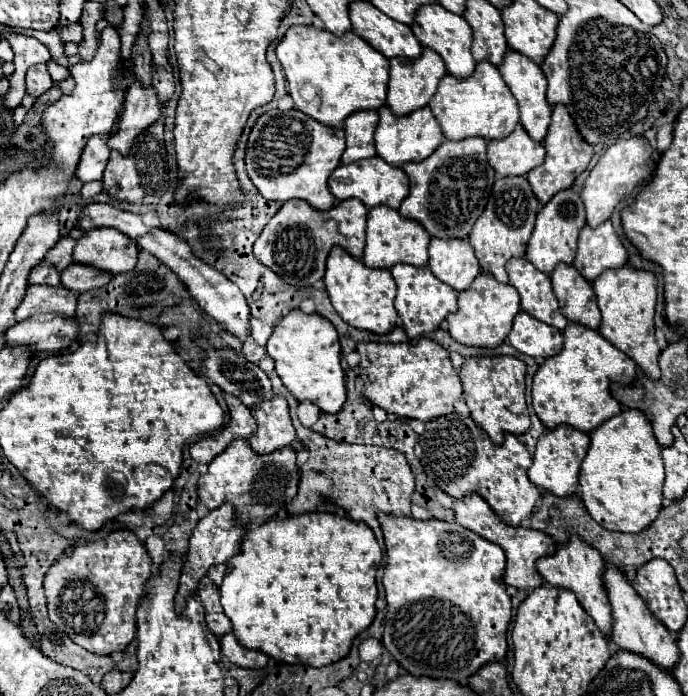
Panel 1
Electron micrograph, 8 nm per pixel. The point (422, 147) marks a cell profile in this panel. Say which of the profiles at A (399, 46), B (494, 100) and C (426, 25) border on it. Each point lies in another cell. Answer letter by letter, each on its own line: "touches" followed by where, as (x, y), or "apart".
A: apart
B: touches (436, 121)
C: apart

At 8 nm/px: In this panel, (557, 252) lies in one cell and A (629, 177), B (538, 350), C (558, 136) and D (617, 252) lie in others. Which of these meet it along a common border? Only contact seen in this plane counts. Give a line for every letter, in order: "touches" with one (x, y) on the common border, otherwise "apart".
A: touches (583, 208)
B: apart
C: touches (556, 193)
D: touches (576, 244)

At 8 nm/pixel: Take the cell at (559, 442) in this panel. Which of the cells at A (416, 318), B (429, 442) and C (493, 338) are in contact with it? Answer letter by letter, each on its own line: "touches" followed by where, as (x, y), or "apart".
A: apart
B: touches (529, 478)
C: apart

